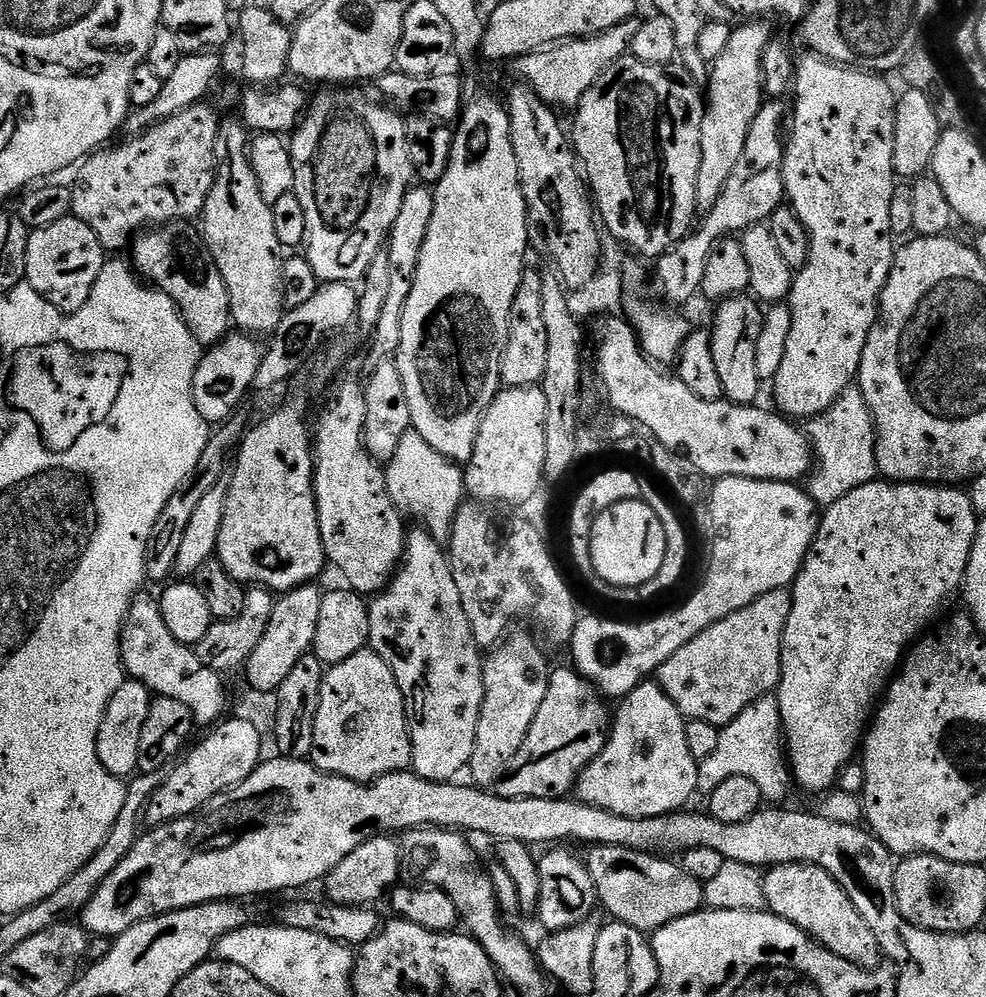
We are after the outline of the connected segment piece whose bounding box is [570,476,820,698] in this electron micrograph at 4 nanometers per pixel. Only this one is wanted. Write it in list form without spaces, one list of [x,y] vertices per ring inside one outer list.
[[[721,476],[710,488],[707,523],[712,524],[712,557],[708,560],[708,573],[705,574],[700,589],[681,608],[676,608],[665,616],[656,616],[645,624],[623,624],[620,620],[603,620],[600,616],[577,619],[570,645],[573,660],[571,663],[601,697],[628,696],[639,684],[645,683],[646,678],[657,672],[669,658],[678,654],[678,650],[682,650],[686,642],[698,638],[702,630],[750,606],[750,602],[762,598],[762,594],[770,594],[770,590],[792,585],[814,542],[820,516],[818,505],[803,487],[795,483]]]

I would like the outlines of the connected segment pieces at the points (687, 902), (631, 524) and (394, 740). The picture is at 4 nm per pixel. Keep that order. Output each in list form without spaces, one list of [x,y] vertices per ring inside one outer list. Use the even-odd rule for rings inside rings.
[[[597,844],[587,849],[586,863],[588,873],[594,882],[594,890],[599,907],[609,912],[611,919],[617,924],[634,926],[634,930],[645,934],[654,934],[671,920],[686,918],[690,914],[701,911],[705,907],[704,885],[695,880],[675,859],[665,858],[650,852],[635,852],[622,846],[606,846]]]
[[[646,501],[618,502],[618,506],[610,506],[610,510],[598,514],[590,538],[590,554],[591,571],[597,572],[599,579],[614,587],[637,588],[662,570],[666,558],[666,530]]]
[[[371,647],[363,648],[358,654],[350,654],[346,662],[338,662],[325,671],[318,714],[314,718],[314,742],[310,760],[322,772],[361,782],[371,782],[386,774],[411,769],[412,739],[408,733],[402,690],[394,670],[390,670],[390,666],[386,666],[386,662],[382,662],[380,655],[372,651]]]

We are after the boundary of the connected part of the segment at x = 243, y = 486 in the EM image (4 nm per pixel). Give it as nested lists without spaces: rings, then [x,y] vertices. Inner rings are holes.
[[[296,396],[293,400],[288,400],[284,405],[281,406],[280,409],[277,410],[273,416],[268,416],[264,421],[261,422],[260,425],[257,426],[256,429],[245,431],[243,440],[240,441],[238,445],[238,451],[234,456],[234,464],[236,460],[236,469],[231,469],[230,479],[227,481],[228,493],[226,494],[226,514],[222,517],[222,530],[218,530],[218,546],[216,547],[215,559],[219,560],[220,565],[226,570],[226,574],[230,576],[230,578],[234,578],[240,584],[245,586],[259,586],[261,588],[267,588],[269,592],[273,594],[283,594],[286,592],[292,591],[293,588],[302,588],[305,587],[309,582],[315,581],[312,580],[316,575],[319,574],[323,568],[326,568],[326,557],[324,554],[324,547],[322,546],[322,530],[318,526],[318,510],[316,509],[316,495],[314,494],[314,490],[312,489],[312,473],[314,471],[314,432],[310,427],[310,416],[308,420],[308,400],[304,396]]]

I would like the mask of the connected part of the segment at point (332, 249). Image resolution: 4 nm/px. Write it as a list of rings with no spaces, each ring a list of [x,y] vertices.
[[[336,86],[324,91],[328,92],[311,101],[306,115],[290,136],[294,191],[306,213],[303,247],[308,248],[306,257],[314,274],[323,283],[355,285],[363,281],[368,267],[385,247],[394,218],[398,218],[398,210],[402,210],[402,198],[406,198],[409,188],[413,187],[408,130],[405,121],[391,107],[367,100],[356,92],[360,90]]]

